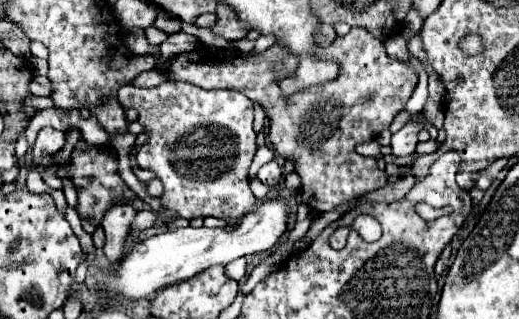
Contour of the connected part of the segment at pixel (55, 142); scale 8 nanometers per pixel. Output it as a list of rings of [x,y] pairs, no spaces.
[[[43,127],[33,145],[33,159],[39,165],[43,157],[51,157],[53,153],[61,151],[63,147],[65,147],[65,133],[55,131],[53,127]]]

